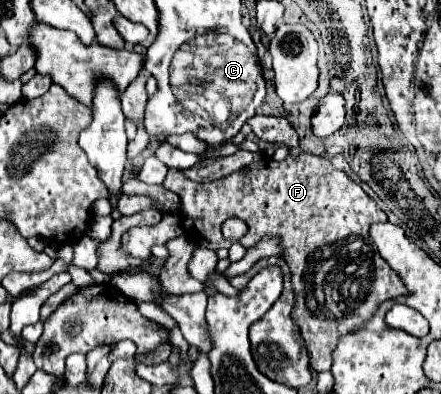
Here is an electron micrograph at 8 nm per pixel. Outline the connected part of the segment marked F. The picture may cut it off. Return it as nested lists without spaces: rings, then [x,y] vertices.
[[[289,149],[285,161],[265,159],[211,183],[189,181],[179,169],[169,169],[163,187],[179,195],[183,231],[187,237],[191,233],[191,239],[197,245],[205,247],[205,243],[231,243],[221,235],[221,223],[229,217],[239,217],[247,223],[249,233],[241,239],[245,249],[255,247],[263,237],[275,237],[279,241],[283,251],[281,257],[291,269],[291,285],[295,293],[291,317],[295,319],[299,335],[305,341],[309,365],[317,373],[331,369],[331,353],[343,335],[357,331],[365,321],[369,321],[383,301],[408,293],[399,275],[387,265],[387,261],[383,261],[379,251],[373,247],[373,239],[369,237],[369,227],[373,223],[385,223],[387,215],[345,171],[335,169],[327,157],[309,155],[301,149]]]

